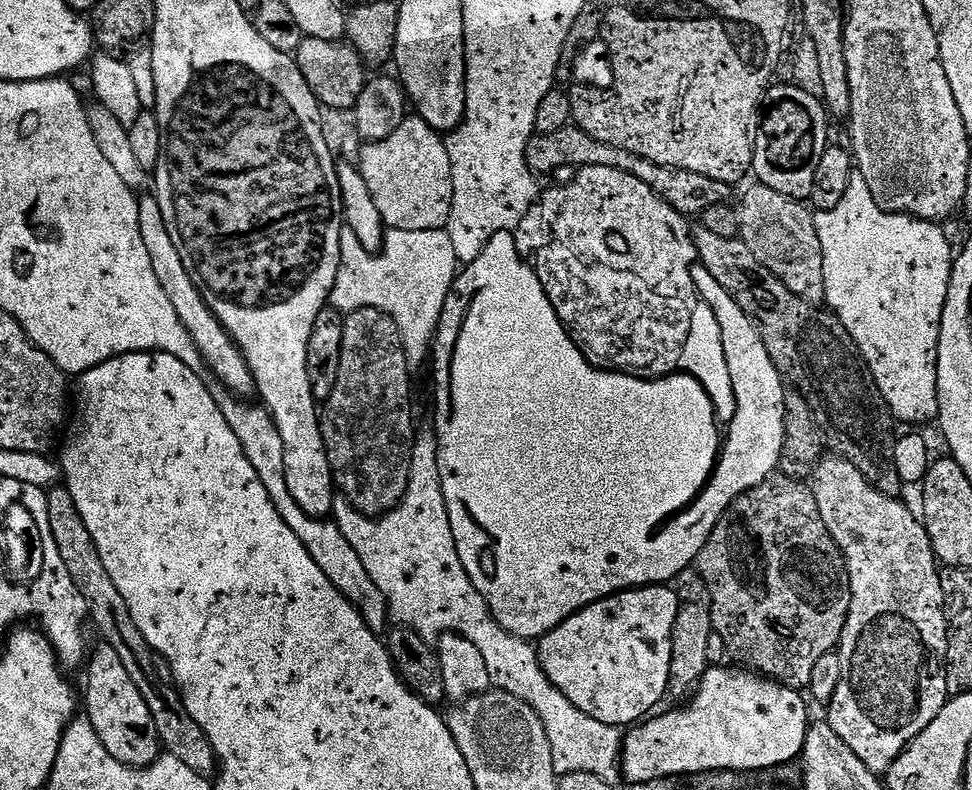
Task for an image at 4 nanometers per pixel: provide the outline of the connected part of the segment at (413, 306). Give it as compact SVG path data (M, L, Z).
M344 227L342 246L340 247L340 265L338 278L332 287L331 307L341 314L357 312L360 308L377 308L386 313L398 326L402 346L406 350L408 367L417 370L429 363L430 353L436 339L436 331L442 318L442 306L452 289L452 283L458 275L458 261L454 254L454 242L450 242L447 230L398 230L388 228L384 233L384 247L373 254L366 251L354 230Z

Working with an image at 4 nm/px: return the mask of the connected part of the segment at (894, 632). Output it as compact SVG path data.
M835 454L825 455L820 464L812 469L810 477L810 487L814 494L814 502L818 502L818 514L822 514L822 522L826 522L826 530L834 538L834 542L842 550L844 561L848 567L848 577L850 578L850 610L846 618L846 626L842 630L842 638L838 645L838 655L842 662L842 682L838 682L838 690L834 698L826 706L826 723L842 738L846 744L858 756L858 758L868 767L868 769L877 774L887 773L890 765L906 750L910 741L922 734L934 718L938 718L938 710L950 699L950 689L948 686L948 673L946 671L946 661L948 658L948 614L944 607L944 591L940 581L941 565L936 559L932 543L928 537L928 532L924 528L924 521L919 515L916 516L903 504L903 499L895 496L884 496L880 493L875 484L872 484L868 478L857 470L844 457Z

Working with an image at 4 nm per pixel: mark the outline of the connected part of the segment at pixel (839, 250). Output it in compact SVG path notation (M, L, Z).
M858 174L850 178L842 202L834 210L816 212L816 229L822 242L822 270L826 278L827 307L854 338L868 368L874 375L893 417L908 424L932 423L939 417L937 400L937 352L941 336L942 310L946 306L952 273L954 247L939 223L883 212L870 194L870 186Z

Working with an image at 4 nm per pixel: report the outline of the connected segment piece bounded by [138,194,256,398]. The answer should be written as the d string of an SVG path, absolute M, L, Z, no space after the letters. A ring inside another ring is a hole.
M141 195L138 206L138 230L142 230L142 246L144 252L150 254L150 262L154 265L154 274L158 274L158 282L162 282L162 290L166 290L166 298L174 305L178 318L198 346L207 371L216 375L215 379L223 384L229 392L248 398L256 392L256 379L252 377L250 366L244 357L244 351L232 340L232 335L218 322L218 318L210 310L206 298L194 286L194 278L186 271L182 262L182 254L178 254L178 246L174 246L174 238L170 238L170 229L166 226L166 218L162 218L162 206L158 206L155 195Z

